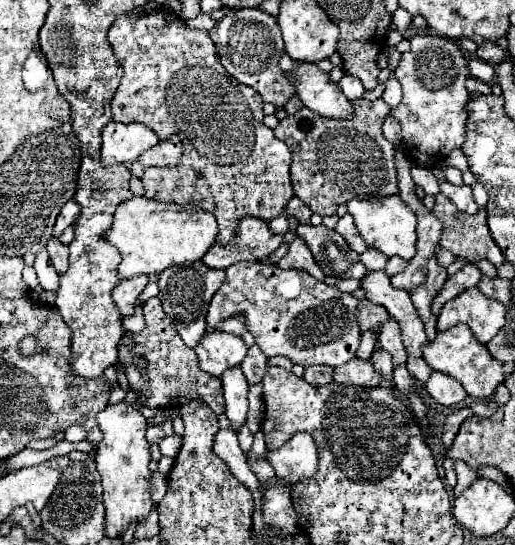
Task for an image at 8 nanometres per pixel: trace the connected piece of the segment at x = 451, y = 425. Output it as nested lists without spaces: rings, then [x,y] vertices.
[[[459,409],[459,411],[453,411],[451,415],[447,415],[445,427],[443,427],[443,443],[445,443],[445,447],[451,447],[455,435],[457,435],[457,431],[459,431],[459,425],[461,425],[467,417],[471,417],[471,415],[473,415],[471,409]]]

